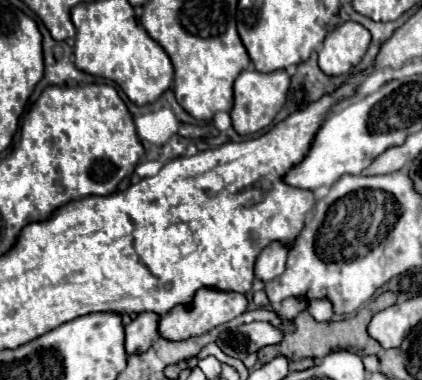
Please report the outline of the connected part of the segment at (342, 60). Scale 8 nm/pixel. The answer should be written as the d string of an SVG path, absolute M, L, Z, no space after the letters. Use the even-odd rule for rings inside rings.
M358 22L336 26L318 50L318 66L328 76L350 74L360 64L370 44L370 32Z

